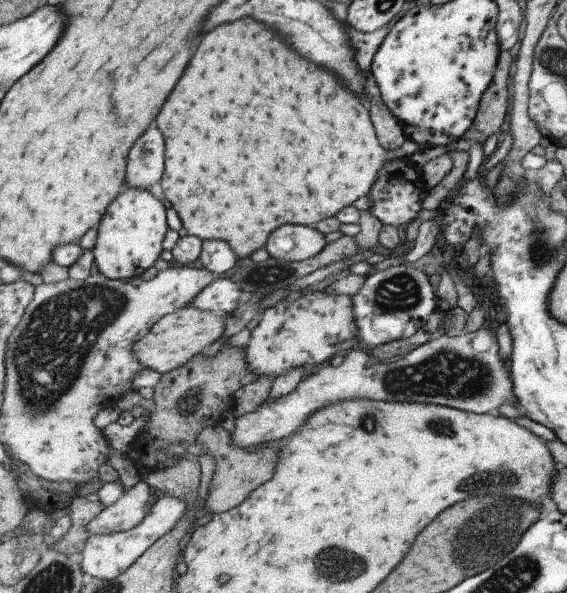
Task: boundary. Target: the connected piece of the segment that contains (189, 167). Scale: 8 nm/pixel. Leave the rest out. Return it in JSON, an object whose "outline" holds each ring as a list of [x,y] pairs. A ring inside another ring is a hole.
{"outline":[[[236,21],[230,25],[222,25],[222,29],[214,29],[214,33],[208,33],[200,43],[194,55],[194,61],[190,61],[190,65],[186,67],[182,81],[178,81],[174,93],[168,97],[156,121],[166,137],[166,173],[162,183],[159,183],[160,196],[167,203],[170,201],[174,205],[190,235],[200,237],[202,240],[222,239],[234,247],[240,259],[252,257],[258,249],[264,249],[268,245],[270,235],[282,225],[288,225],[288,223],[318,225],[320,221],[338,215],[346,207],[354,205],[360,197],[368,196],[386,163],[396,159],[409,159],[413,153],[424,150],[421,147],[422,144],[406,139],[398,150],[386,151],[376,137],[376,131],[372,125],[373,118],[370,119],[370,109],[364,107],[364,103],[358,101],[346,87],[342,87],[336,81],[336,77],[330,75],[326,69],[312,65],[312,73],[310,73],[310,61],[294,53],[294,49],[284,45],[270,27],[258,21]]]}

